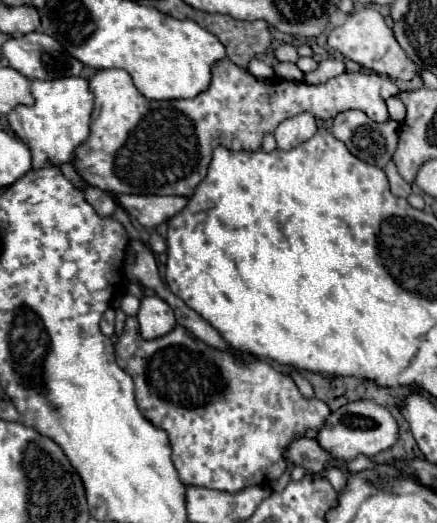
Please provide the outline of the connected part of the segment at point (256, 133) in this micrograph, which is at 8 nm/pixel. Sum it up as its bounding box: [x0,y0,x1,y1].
[73,56,399,198]

